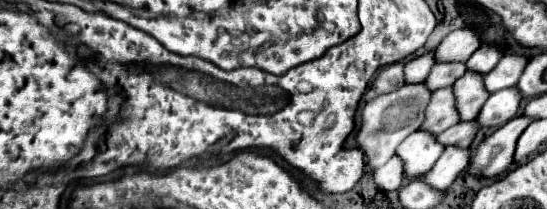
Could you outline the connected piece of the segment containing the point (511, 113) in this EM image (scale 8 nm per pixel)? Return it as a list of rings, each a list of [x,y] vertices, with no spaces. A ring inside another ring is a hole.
[[[518,86],[490,94],[490,98],[486,100],[486,104],[478,114],[480,126],[498,126],[508,122],[510,118],[516,116],[520,102],[522,102],[522,96],[518,94]]]

